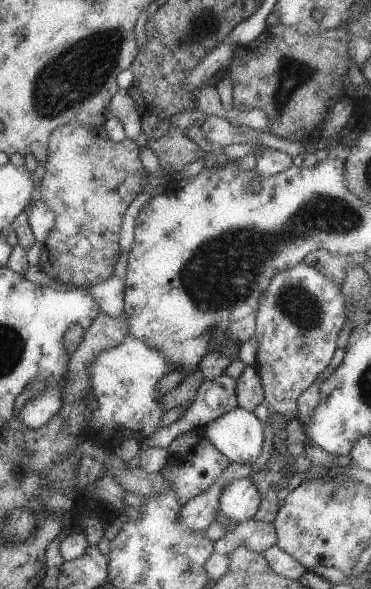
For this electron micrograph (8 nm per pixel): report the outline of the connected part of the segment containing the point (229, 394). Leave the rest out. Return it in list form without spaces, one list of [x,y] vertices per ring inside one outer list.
[[[222,374],[221,376],[211,379],[210,381],[203,380],[203,382],[200,382],[196,396],[194,400],[190,401],[190,405],[183,413],[183,416],[180,416],[173,425],[158,428],[157,431],[154,432],[151,436],[143,439],[142,443],[139,444],[138,454],[124,464],[124,469],[133,470],[140,467],[140,452],[143,454],[148,448],[168,448],[175,438],[177,438],[180,434],[183,434],[184,432],[198,431],[199,429],[202,429],[202,427],[207,423],[210,423],[210,421],[214,421],[214,419],[220,417],[220,415],[224,415],[224,413],[228,413],[228,411],[236,409],[236,386],[237,379],[232,378],[226,374]]]

